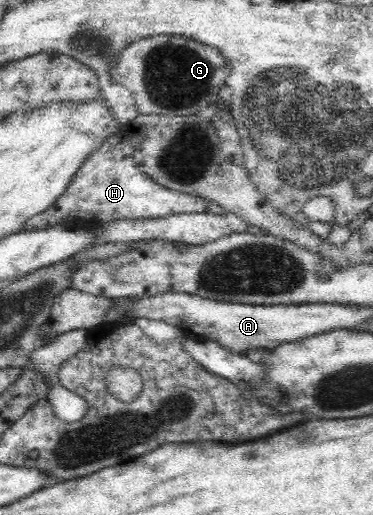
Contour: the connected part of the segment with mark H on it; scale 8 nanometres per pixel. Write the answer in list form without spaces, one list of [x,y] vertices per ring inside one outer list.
[[[125,126],[114,135],[107,137],[75,171],[67,189],[55,201],[37,215],[30,217],[24,231],[40,230],[56,225],[69,225],[77,219],[89,219],[89,215],[99,221],[146,220],[164,218],[170,215],[210,213],[228,214],[218,202],[205,199],[203,196],[191,196],[181,191],[167,189],[155,183],[135,165],[133,144],[127,136]]]

